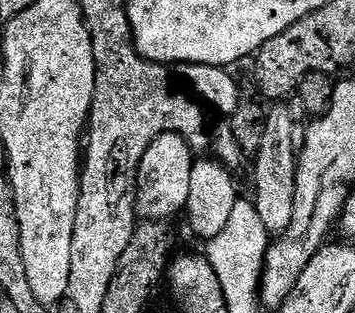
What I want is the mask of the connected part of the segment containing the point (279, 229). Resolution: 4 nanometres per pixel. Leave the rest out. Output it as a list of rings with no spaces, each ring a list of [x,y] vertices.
[[[286,105],[271,107],[274,108],[266,115],[264,145],[252,159],[254,163],[252,202],[270,235],[281,237],[290,227],[292,215],[296,209],[296,173],[298,172],[300,143],[297,138],[294,140],[294,119],[290,116]]]

